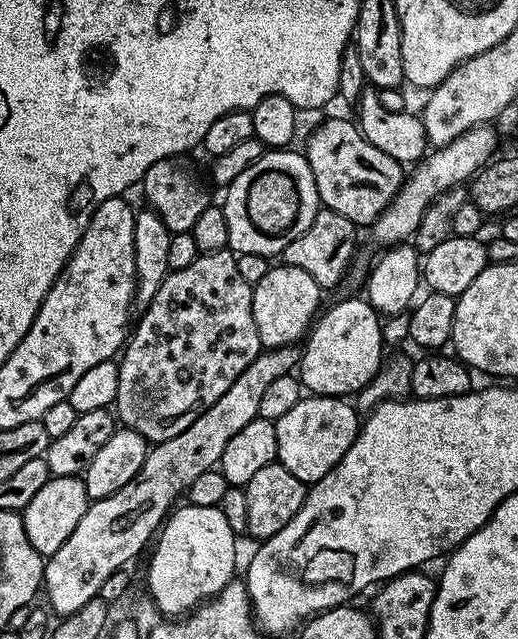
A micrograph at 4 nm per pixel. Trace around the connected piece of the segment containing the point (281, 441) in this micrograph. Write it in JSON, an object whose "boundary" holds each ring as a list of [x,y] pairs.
{"boundary":[[[304,397],[284,417],[274,423],[278,438],[277,462],[301,479],[313,485],[323,479],[344,457],[360,430],[360,415],[342,397]]]}

